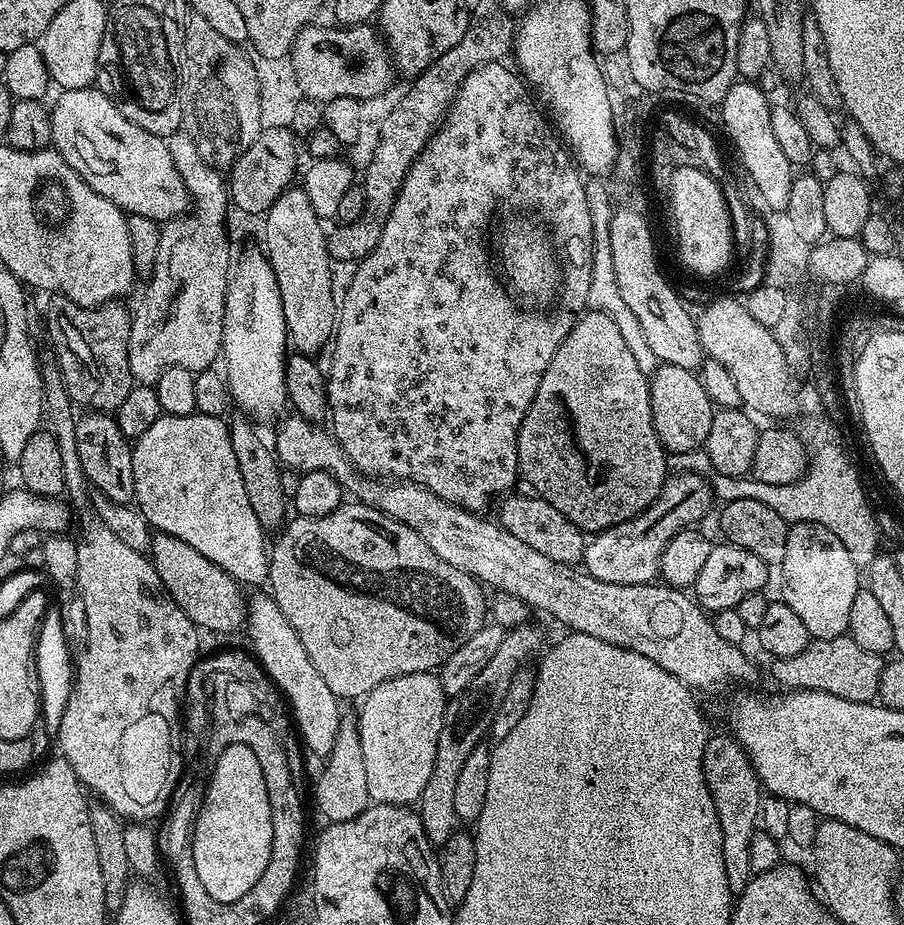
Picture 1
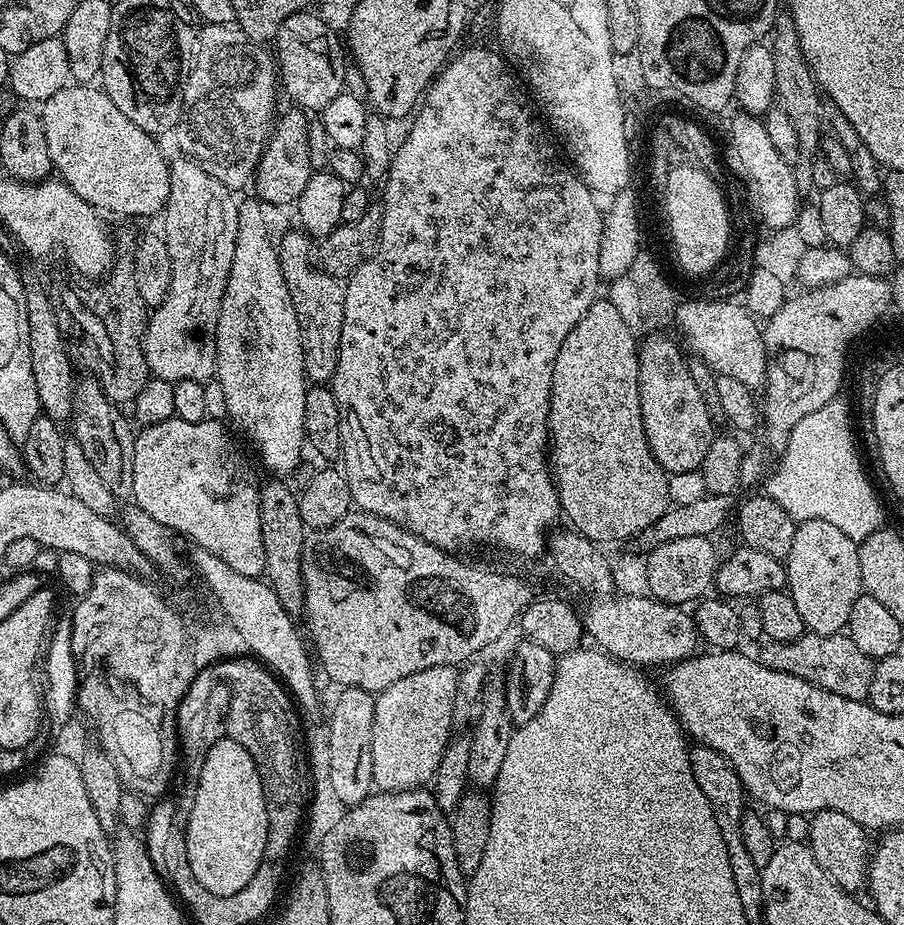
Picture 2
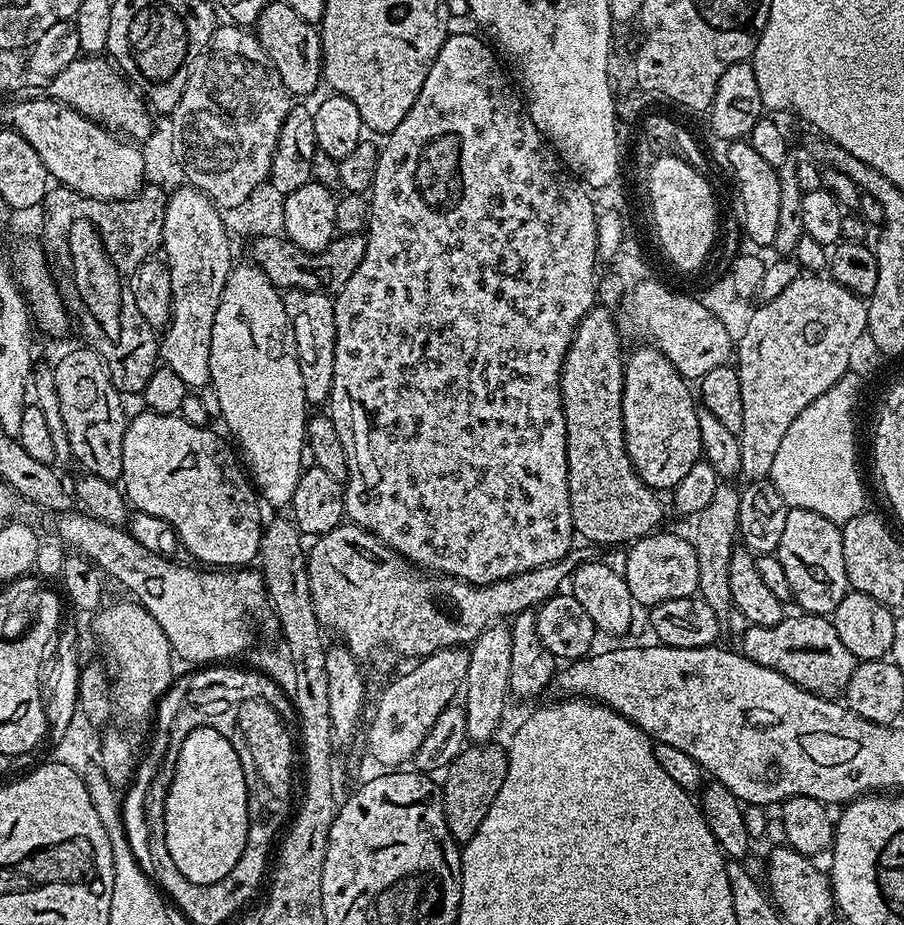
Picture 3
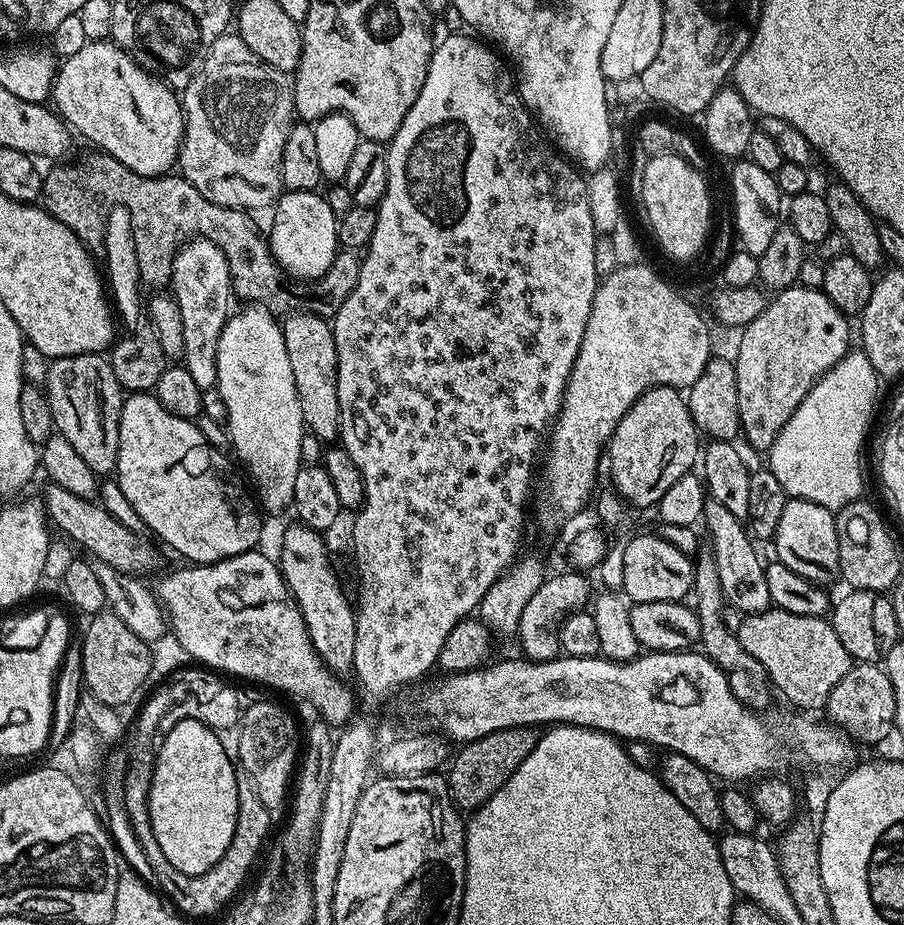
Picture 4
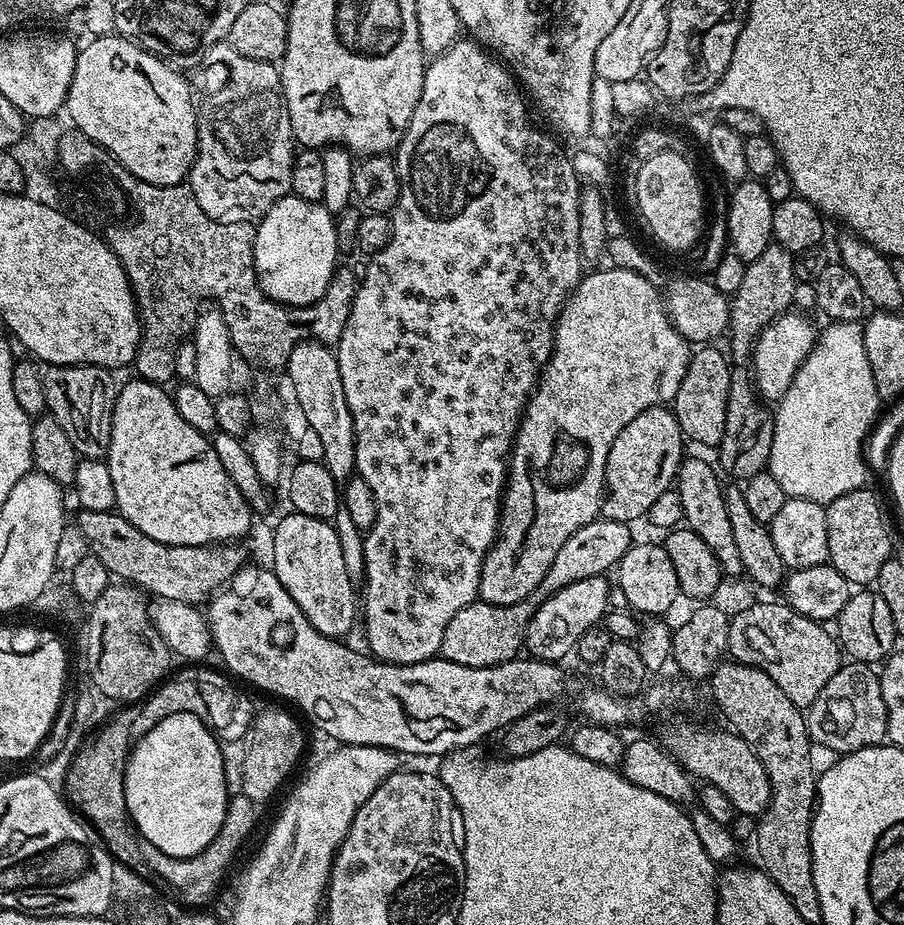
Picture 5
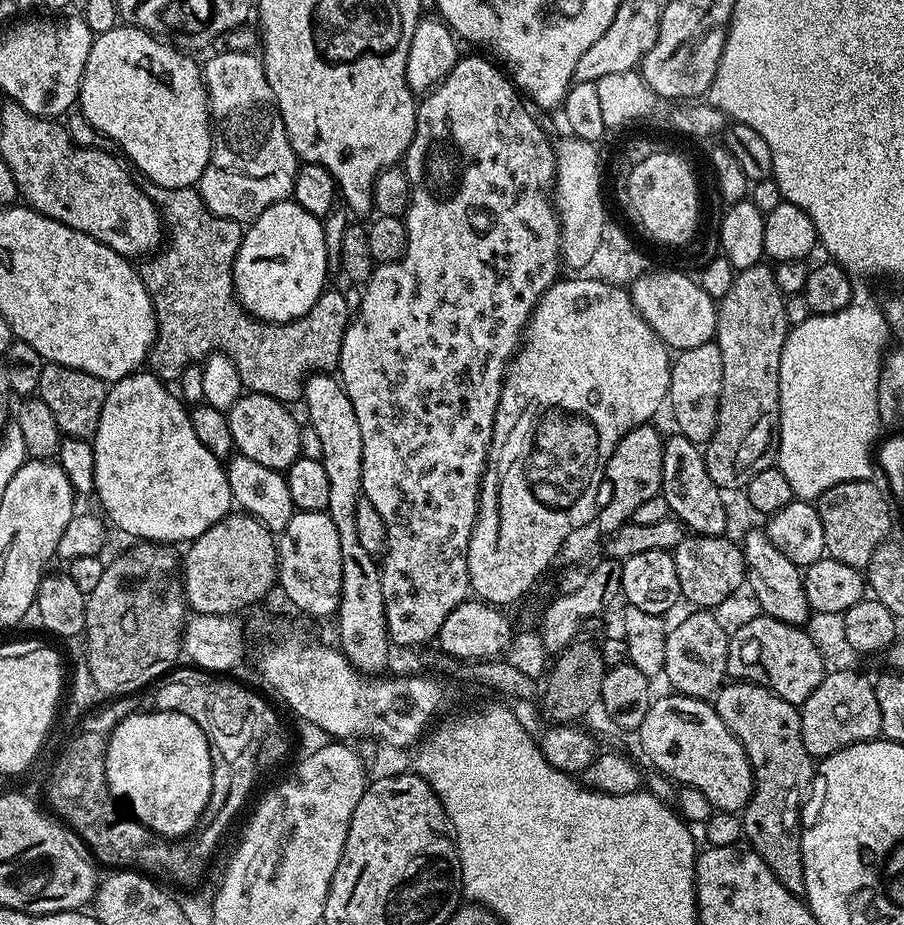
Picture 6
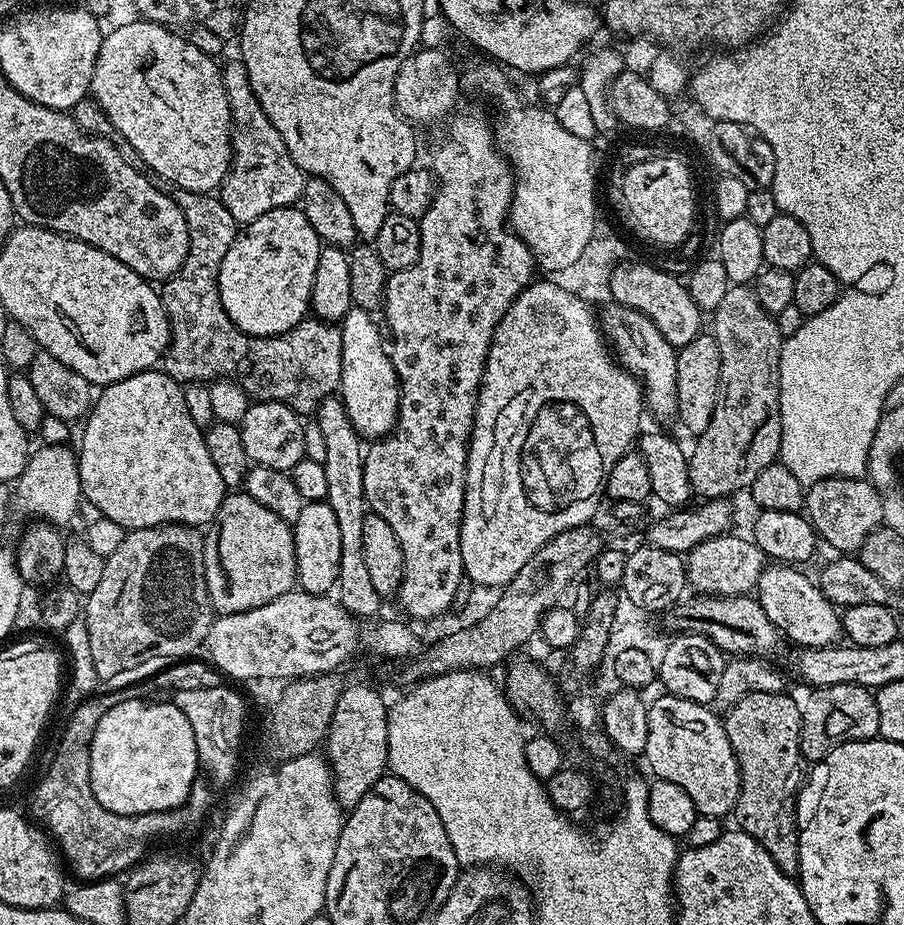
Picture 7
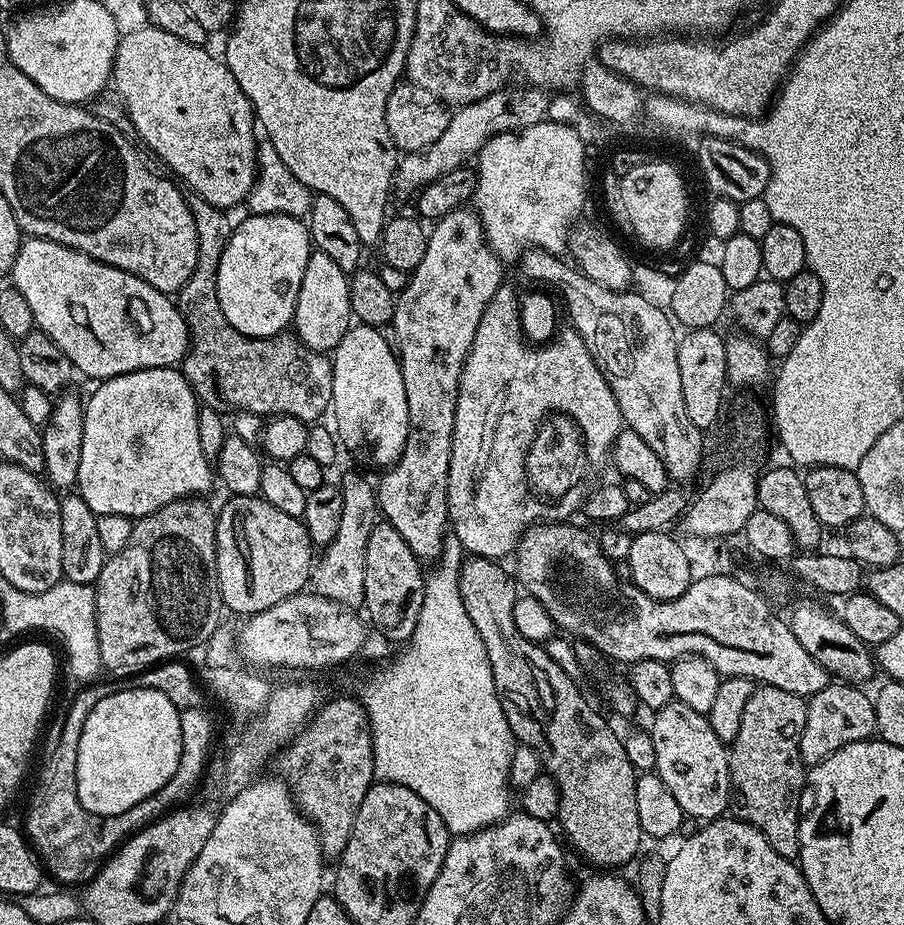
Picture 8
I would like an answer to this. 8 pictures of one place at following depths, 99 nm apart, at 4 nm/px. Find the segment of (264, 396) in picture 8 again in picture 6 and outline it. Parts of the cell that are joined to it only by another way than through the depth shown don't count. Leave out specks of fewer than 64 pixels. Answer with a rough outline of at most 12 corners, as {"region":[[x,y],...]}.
{"region":[[149,183],[170,237],[138,268],[147,371],[221,351],[247,391],[293,402],[339,369],[343,291],[268,324],[236,297],[241,221]]}

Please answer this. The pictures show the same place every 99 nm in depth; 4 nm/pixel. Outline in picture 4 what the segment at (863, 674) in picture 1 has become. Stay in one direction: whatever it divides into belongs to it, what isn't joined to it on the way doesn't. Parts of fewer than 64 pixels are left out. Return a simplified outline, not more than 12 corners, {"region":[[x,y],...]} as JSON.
{"region":[[773,606],[738,635],[771,687],[823,709],[854,663],[824,616]]}

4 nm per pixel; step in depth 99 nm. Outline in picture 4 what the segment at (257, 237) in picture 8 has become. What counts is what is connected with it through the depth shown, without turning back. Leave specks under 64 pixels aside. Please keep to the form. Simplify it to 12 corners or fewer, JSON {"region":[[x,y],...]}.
{"region":[[316,190],[285,191],[267,238],[293,278],[319,281],[338,218]]}

